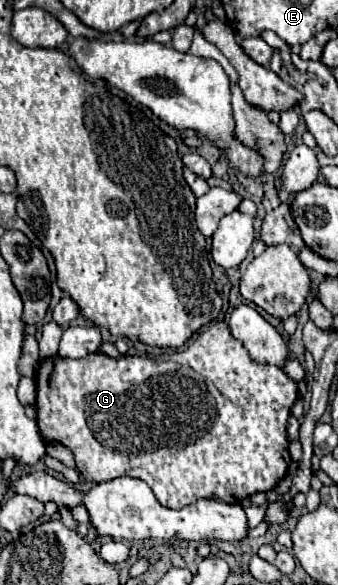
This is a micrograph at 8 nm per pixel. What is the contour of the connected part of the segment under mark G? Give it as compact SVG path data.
M224 321L210 323L198 337L192 341L192 345L186 347L182 353L172 353L172 355L162 355L158 359L152 357L140 357L140 355L122 355L122 357L108 357L102 353L92 353L82 359L60 359L60 357L50 357L46 359L38 373L36 373L36 383L38 383L38 397L36 397L36 407L38 407L38 427L44 437L44 441L50 443L62 443L72 449L74 459L76 459L76 469L84 479L90 479L94 483L110 481L116 477L136 477L142 479L150 485L154 491L156 499L164 507L186 507L196 503L198 499L216 499L222 503L242 503L246 497L258 493L258 491L270 491L276 487L280 477L284 479L288 471L288 435L286 435L286 423L290 417L290 407L298 397L298 387L292 379L284 375L282 369L278 367L262 367L254 363L246 351L242 351L242 343L230 335L230 329Z

